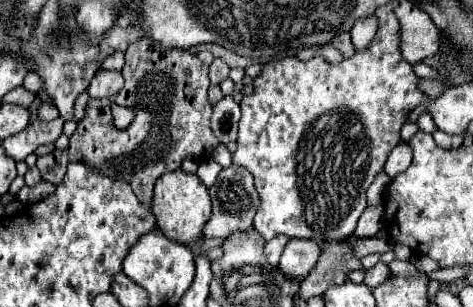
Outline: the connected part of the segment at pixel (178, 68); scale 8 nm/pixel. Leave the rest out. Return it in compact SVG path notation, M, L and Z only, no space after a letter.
M149 39L131 43L121 71L125 87L113 99L113 103L133 109L135 117L131 125L127 129L117 129L113 125L111 103L105 99L89 99L85 117L77 123L77 129L69 139L69 149L53 151L51 155L37 159L43 181L59 185L67 173L67 165L83 159L89 167L99 167L103 175L129 183L139 203L151 207L153 189L161 175L181 169L183 159L187 157L195 161L207 159L207 153L211 157L219 145L209 129L211 103L207 101L207 69L211 61L213 55L207 51L193 55L185 49L173 49L167 51L167 55L161 55Z

